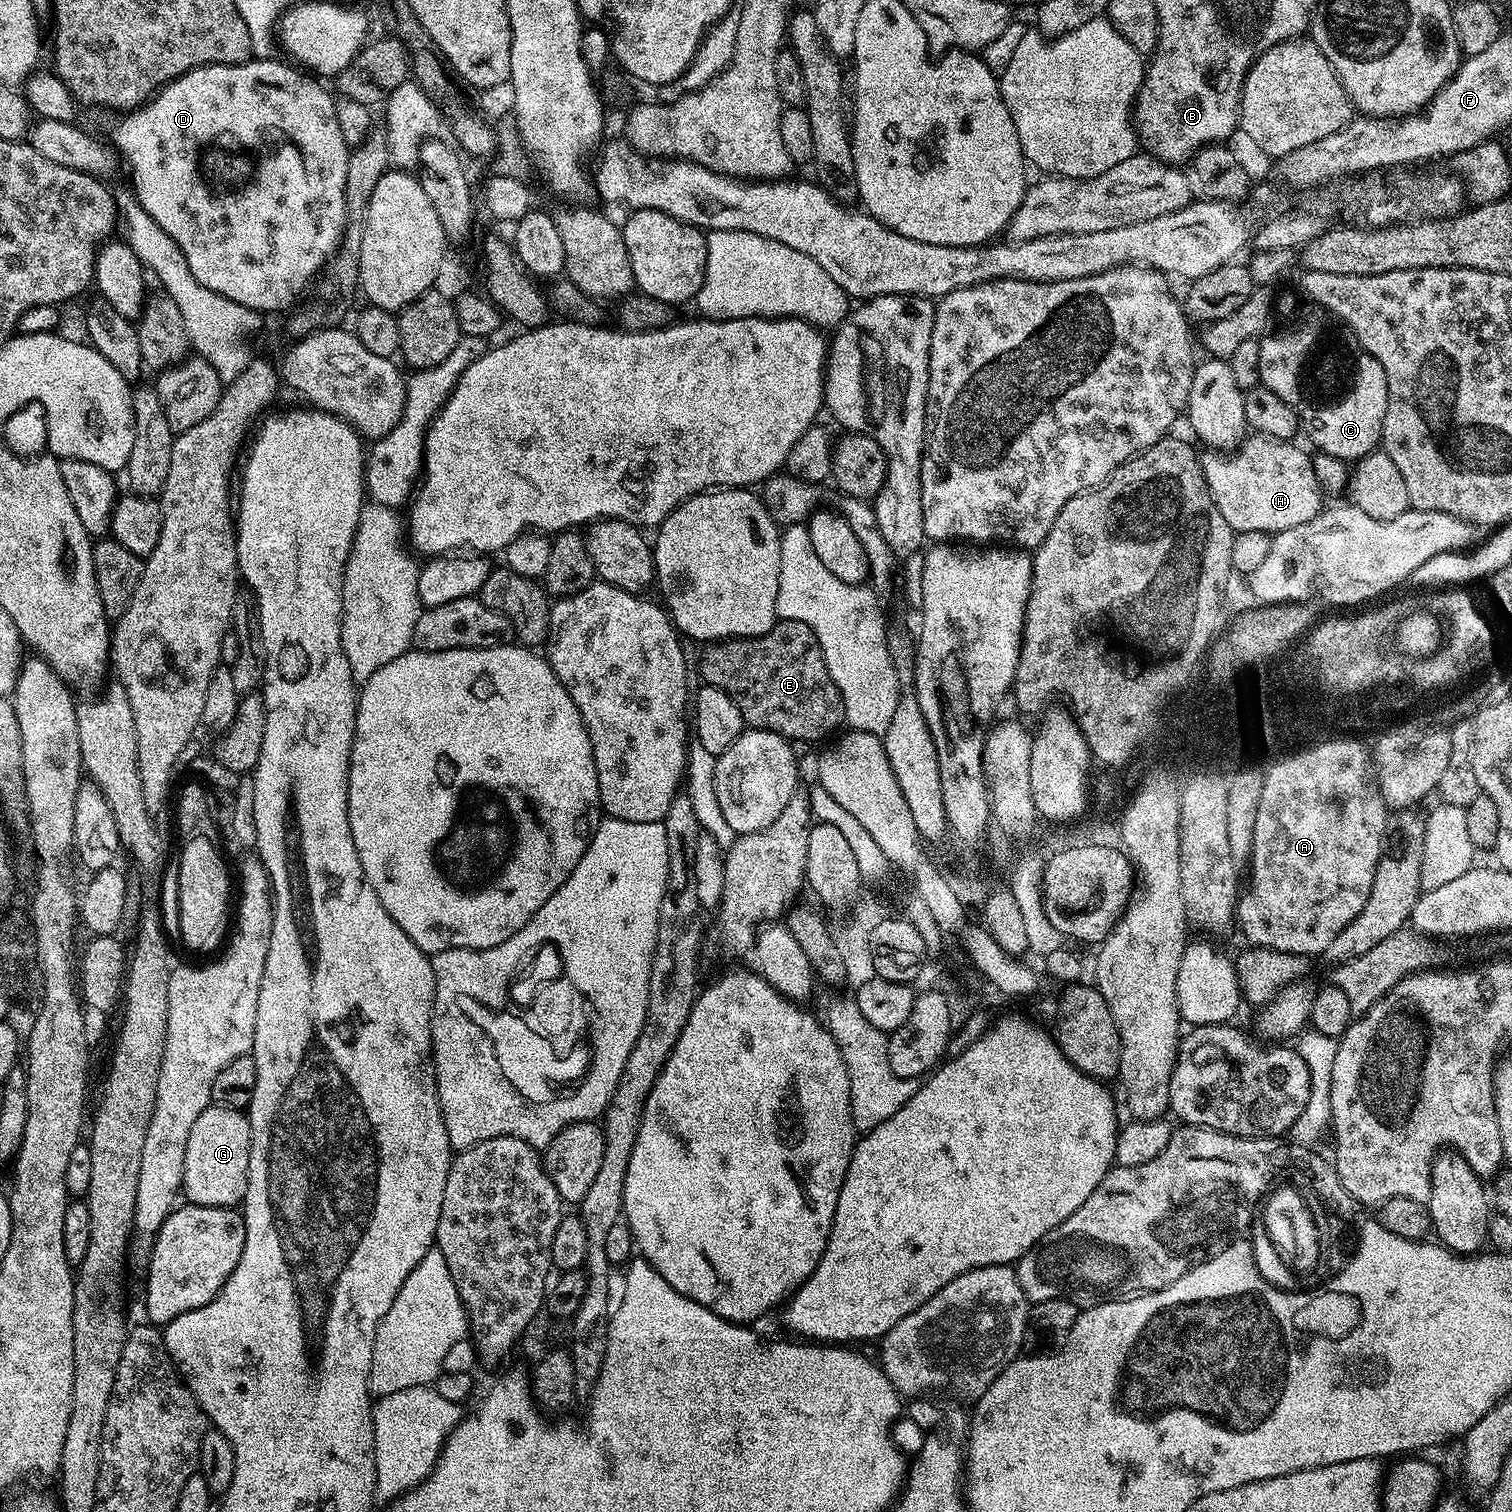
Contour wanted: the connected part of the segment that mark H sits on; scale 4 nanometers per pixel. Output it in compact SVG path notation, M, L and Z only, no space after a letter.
M1252 434L1231 454L1225 455L1220 450L1208 450L1205 453L1199 457L1204 481L1222 514L1222 518L1226 518L1233 533L1262 531L1275 534L1288 530L1292 526L1301 525L1321 512L1322 489L1318 478L1314 478L1312 456L1309 453L1304 453L1296 445L1296 442L1271 440L1269 436Z

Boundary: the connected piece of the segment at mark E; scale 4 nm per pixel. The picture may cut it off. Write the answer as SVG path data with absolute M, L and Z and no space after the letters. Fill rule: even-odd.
M780 620L769 632L761 636L729 638L709 643L705 648L708 649L700 656L703 683L709 688L717 688L726 693L734 702L734 706L738 706L749 729L760 728L763 732L776 732L787 741L806 739L818 742L823 736L830 735L839 724L845 723L844 703L840 691L838 686L834 686L826 670L822 646L810 626L793 620Z

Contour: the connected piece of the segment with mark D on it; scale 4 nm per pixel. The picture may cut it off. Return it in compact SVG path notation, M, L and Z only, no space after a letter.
M253 58L248 60L245 64L204 64L200 68L192 68L186 74L182 74L178 79L171 80L169 84L167 84L165 88L160 89L151 100L147 100L146 103L140 105L138 108L125 111L123 115L121 115L124 117L112 128L112 144L120 151L120 156L124 159L125 166L128 167L128 176L132 179L132 192L136 195L135 203L149 219L154 221L156 225L180 247L186 260L186 266L190 268L190 274L192 274L202 286L206 286L206 290L214 290L214 294L222 294L222 298L230 298L234 302L238 302L238 306L246 306L250 310L254 310L261 314L284 311L284 313L287 313L289 310L297 307L296 299L307 290L308 283L323 270L324 263L326 263L328 259L331 261L333 257L341 251L344 242L344 233L350 223L348 219L348 207L346 206L346 166L348 165L350 146L342 138L342 130L338 130L338 114L336 113L336 100L334 99L333 93L331 91L328 93L327 90L320 85L323 83L321 83L319 79L305 74L299 67L289 66L287 63L284 63L285 65L279 64L278 61L272 59L273 58Z

